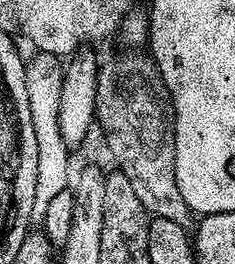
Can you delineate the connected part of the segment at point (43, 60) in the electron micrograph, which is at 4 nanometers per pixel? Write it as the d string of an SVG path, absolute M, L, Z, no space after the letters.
M52 53L34 54L35 58L32 61L28 60L25 65L25 91L29 91L29 116L33 118L33 135L37 139L37 187L33 195L33 211L32 218L39 219L43 217L51 209L51 204L58 199L59 196L66 194L69 189L69 174L71 169L71 157L69 148L62 138L60 120L58 119L58 112L60 110L61 87L63 72L65 65L60 58L54 57Z

